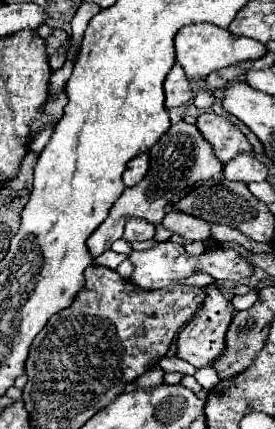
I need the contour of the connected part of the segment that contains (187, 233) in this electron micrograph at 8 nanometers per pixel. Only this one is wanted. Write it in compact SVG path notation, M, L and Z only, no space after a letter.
M168 207L168 213L162 221L162 225L172 231L172 235L178 241L190 243L190 241L206 241L210 237L210 225L198 217L178 213L172 207Z

